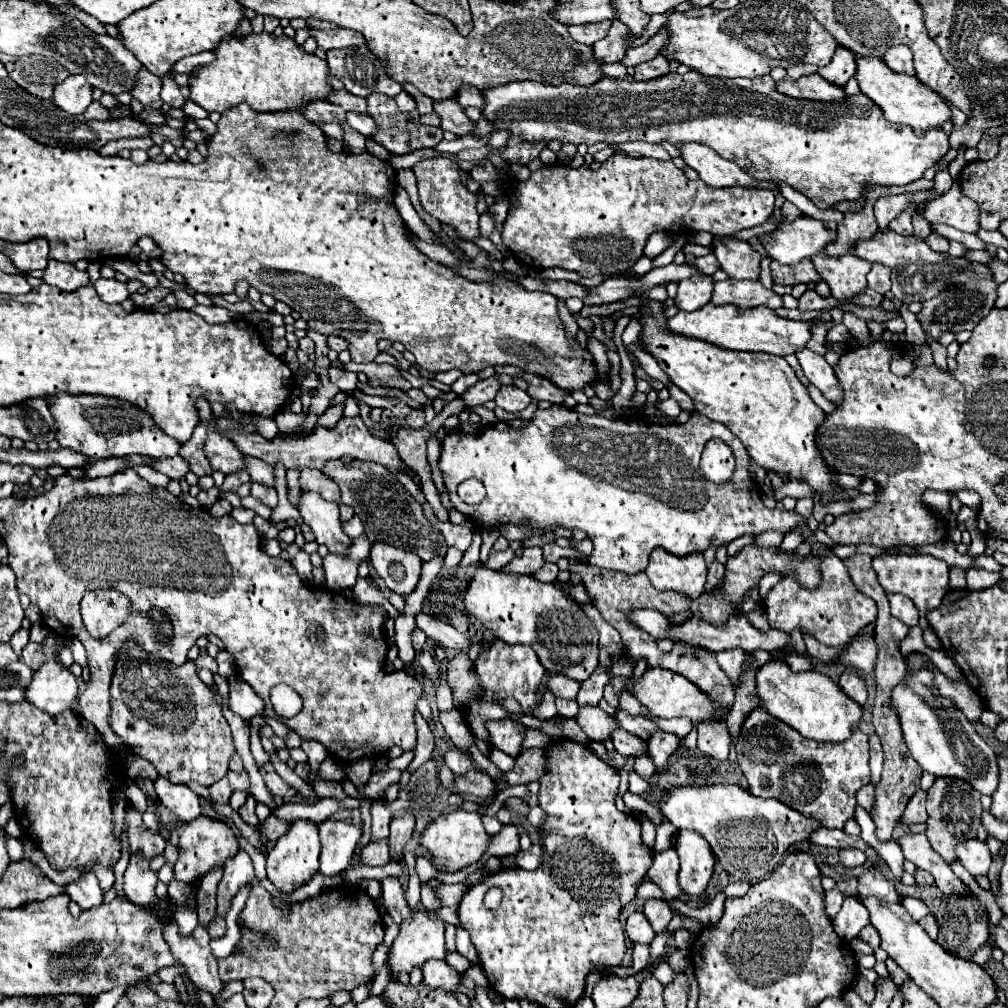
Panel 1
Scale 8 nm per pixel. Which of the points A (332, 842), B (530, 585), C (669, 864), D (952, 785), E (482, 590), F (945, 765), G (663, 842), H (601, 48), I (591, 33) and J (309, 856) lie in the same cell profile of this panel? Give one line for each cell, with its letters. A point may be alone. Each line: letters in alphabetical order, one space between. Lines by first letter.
A
B E
C
D
F
G
H
I
J

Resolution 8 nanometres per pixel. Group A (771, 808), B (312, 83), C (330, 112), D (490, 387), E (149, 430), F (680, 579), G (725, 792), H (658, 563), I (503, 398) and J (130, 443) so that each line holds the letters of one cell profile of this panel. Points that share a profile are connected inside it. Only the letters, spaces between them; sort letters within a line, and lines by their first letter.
A G
B
C
D
E J
F H
I

